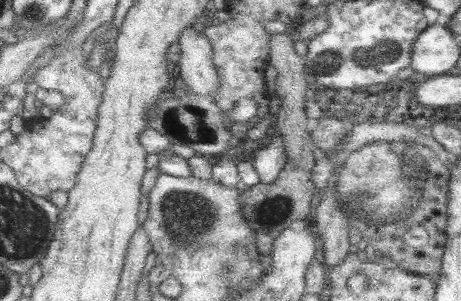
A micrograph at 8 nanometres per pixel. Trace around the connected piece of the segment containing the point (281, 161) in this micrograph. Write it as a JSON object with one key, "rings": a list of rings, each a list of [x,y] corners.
{"rings":[[[275,131],[275,137],[271,139],[271,143],[257,153],[253,163],[255,163],[257,173],[261,175],[263,183],[269,185],[269,183],[275,183],[279,179],[279,175],[283,173],[283,169],[289,163],[287,151],[283,145],[283,137],[279,131]]]}

